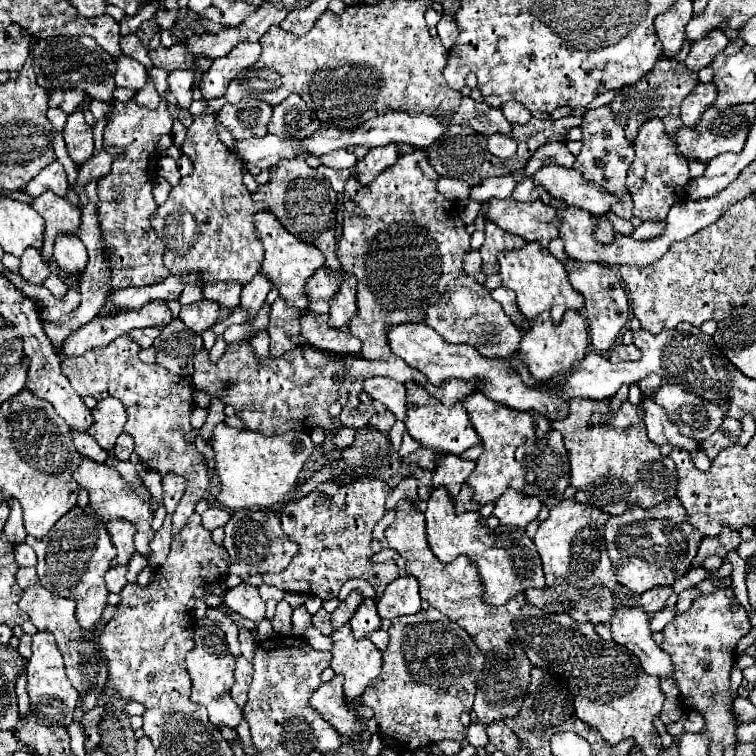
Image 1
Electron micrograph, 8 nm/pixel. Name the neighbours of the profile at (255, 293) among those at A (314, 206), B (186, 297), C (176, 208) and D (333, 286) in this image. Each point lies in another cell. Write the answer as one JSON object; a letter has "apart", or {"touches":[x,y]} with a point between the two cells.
{"A":"apart","B":"apart","C":{"touches":[252,277]},"D":"apart"}

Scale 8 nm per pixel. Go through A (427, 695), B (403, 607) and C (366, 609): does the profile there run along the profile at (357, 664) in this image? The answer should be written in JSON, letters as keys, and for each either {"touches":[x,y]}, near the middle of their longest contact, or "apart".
{"A":{"touches":[375,679]},"B":"apart","C":{"touches":[354,634]}}

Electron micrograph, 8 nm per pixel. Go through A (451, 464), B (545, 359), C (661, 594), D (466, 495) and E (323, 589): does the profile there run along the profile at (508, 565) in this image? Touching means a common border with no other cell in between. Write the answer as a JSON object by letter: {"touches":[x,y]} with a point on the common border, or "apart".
{"A":{"touches":[446,489]},"B":"apart","C":"apart","D":{"touches":[462,512]},"E":"apart"}

